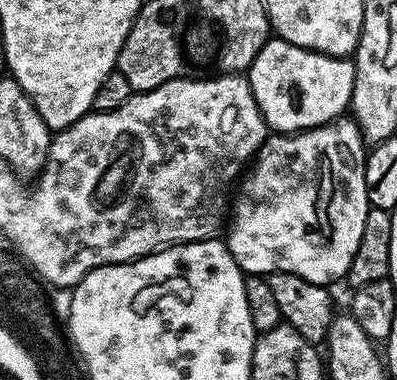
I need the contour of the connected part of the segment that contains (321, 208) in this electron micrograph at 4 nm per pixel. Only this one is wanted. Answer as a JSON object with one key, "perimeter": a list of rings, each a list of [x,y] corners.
{"perimeter":[[[351,117],[334,119],[320,127],[309,127],[307,131],[269,134],[254,156],[252,176],[239,180],[240,192],[237,195],[235,192],[230,207],[226,242],[241,271],[252,277],[267,277],[276,271],[285,271],[323,287],[333,285],[339,279],[341,282],[347,276],[350,261],[354,253],[358,253],[358,241],[362,241],[362,225],[366,225],[369,209],[364,143],[366,136]]]}

